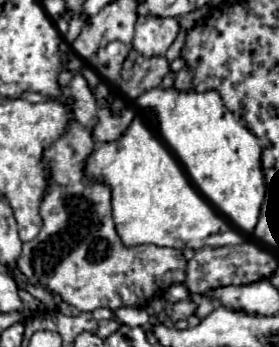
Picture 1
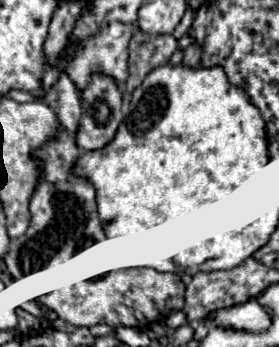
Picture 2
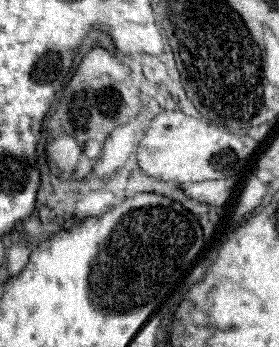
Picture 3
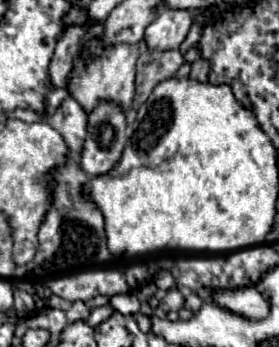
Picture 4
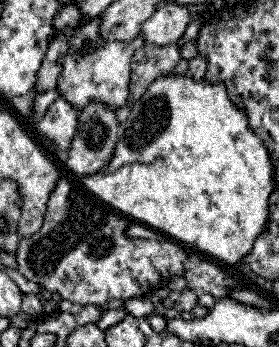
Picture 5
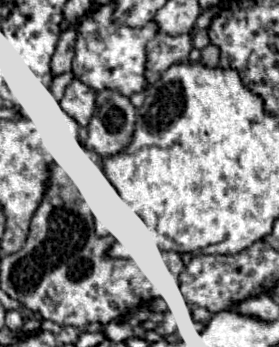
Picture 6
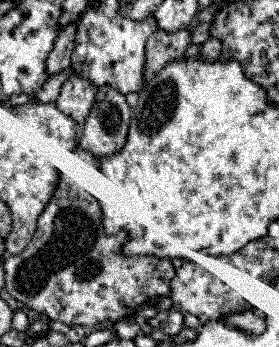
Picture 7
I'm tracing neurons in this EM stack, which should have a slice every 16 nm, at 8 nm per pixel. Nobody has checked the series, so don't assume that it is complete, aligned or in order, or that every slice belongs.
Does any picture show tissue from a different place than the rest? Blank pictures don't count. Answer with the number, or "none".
3

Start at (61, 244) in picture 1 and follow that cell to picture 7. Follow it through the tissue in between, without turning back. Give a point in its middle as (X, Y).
(73, 271)

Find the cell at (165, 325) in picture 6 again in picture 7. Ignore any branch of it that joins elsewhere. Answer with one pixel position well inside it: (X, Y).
(174, 325)

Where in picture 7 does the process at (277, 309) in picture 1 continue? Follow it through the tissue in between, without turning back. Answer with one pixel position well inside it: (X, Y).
(252, 325)

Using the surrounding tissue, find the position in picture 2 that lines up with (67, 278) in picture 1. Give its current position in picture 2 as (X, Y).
(63, 295)

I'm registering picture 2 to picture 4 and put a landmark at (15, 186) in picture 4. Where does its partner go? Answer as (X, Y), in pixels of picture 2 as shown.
(9, 162)

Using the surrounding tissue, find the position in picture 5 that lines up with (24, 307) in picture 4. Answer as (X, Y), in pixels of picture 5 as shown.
(31, 311)

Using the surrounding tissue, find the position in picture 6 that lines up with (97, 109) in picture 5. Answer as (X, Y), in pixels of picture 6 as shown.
(111, 92)

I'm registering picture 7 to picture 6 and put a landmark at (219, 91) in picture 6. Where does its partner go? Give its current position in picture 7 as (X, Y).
(217, 87)

